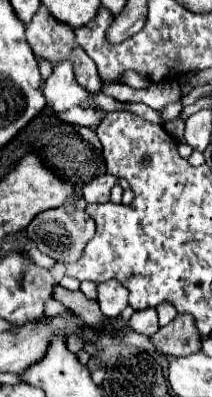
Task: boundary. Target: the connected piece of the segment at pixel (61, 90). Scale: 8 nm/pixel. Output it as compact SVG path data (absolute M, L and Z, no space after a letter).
M68 60L56 64L52 76L46 80L46 84L42 88L48 106L54 108L56 112L66 112L74 106L94 106L104 112L131 111L150 122L163 123L158 112L144 103L122 103L102 92L92 94L92 92L86 91L76 82L76 78L70 70L72 70L72 64Z

